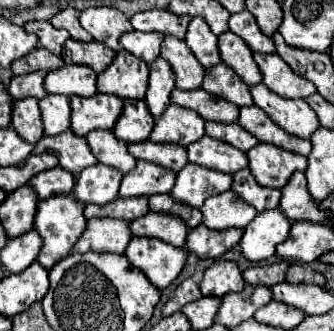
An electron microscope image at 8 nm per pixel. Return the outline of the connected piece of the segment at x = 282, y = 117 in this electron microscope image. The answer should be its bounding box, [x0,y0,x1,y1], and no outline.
[250,84,318,138]

